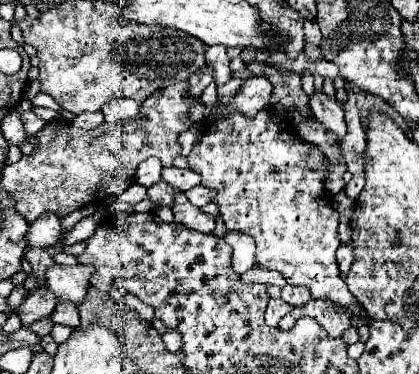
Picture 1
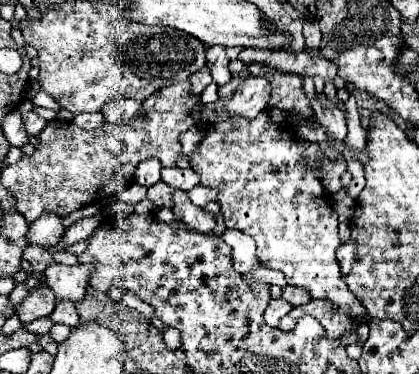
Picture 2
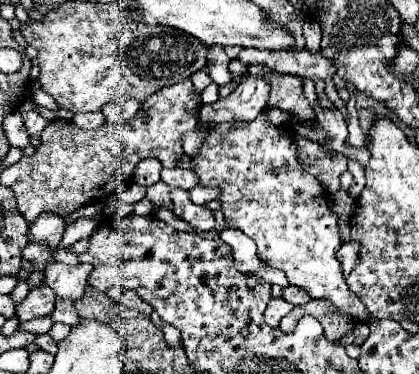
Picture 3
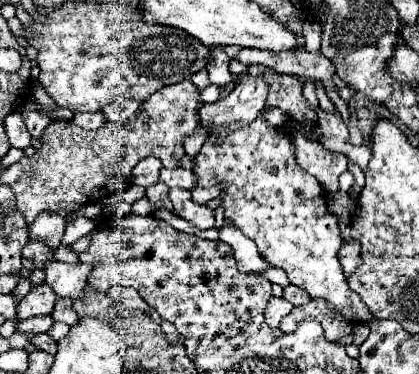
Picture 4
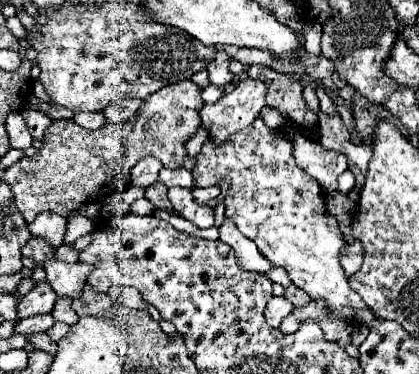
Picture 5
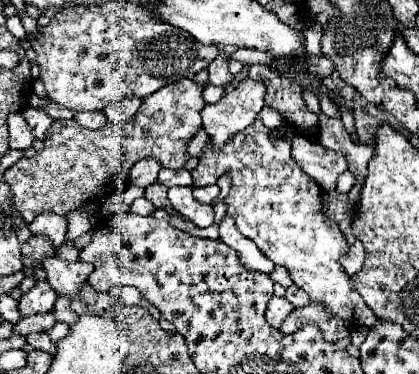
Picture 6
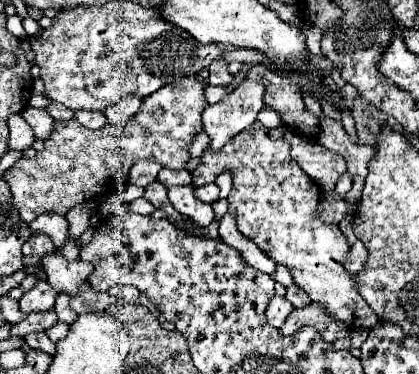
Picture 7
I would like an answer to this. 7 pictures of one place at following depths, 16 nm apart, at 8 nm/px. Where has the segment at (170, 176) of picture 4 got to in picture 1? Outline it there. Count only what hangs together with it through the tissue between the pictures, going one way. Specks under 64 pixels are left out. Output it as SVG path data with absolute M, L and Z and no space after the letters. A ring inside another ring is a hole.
M174 166L162 168L162 178L168 184L180 188L182 192L186 192L186 190L190 190L190 188L200 184L200 176L194 170L190 170L190 168L184 168L184 170L182 168L174 168Z

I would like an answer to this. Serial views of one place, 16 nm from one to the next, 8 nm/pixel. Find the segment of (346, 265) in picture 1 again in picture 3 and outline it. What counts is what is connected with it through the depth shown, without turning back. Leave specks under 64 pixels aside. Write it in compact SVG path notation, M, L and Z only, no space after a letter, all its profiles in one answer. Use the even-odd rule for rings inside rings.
M354 242L342 244L338 250L338 262L342 266L342 272L348 276L352 272L352 268L358 264L358 244L354 244Z

